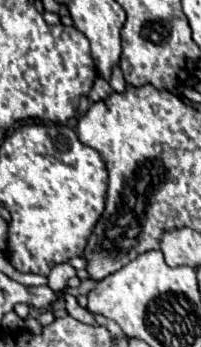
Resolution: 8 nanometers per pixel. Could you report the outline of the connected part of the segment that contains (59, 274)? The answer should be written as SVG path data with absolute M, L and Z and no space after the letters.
M56 264L56 268L52 268L52 272L48 274L48 286L60 296L66 288L68 278L72 278L76 274L76 270L70 264Z

